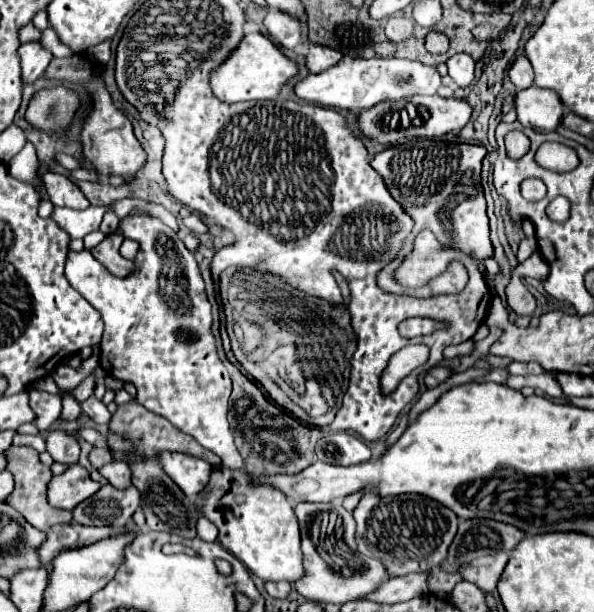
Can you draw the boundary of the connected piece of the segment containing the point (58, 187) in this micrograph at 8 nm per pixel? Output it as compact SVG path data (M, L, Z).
M49 172L43 176L43 182L45 182L47 196L53 202L53 206L65 206L65 208L73 208L73 210L85 210L89 206L87 198L79 190L79 186L75 182L71 182L65 174Z

